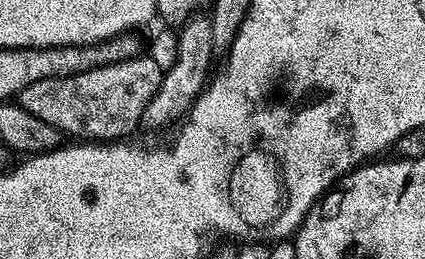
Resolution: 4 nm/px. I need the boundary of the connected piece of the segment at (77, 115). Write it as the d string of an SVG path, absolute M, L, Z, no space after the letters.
M138 55L129 61L95 67L66 77L48 77L31 83L19 95L19 104L39 115L43 123L61 130L73 139L92 139L97 143L113 143L125 139L145 120L147 103L159 91L162 70L148 55Z

